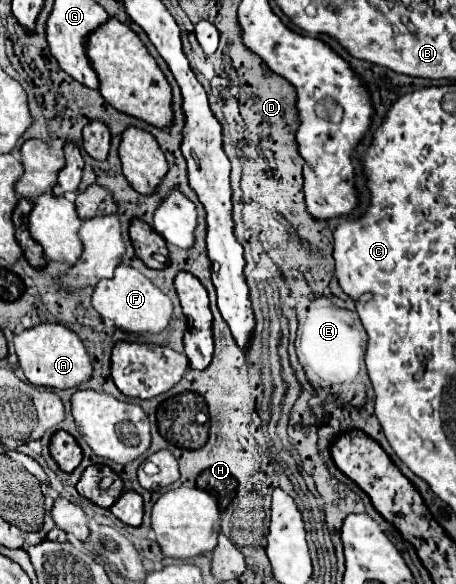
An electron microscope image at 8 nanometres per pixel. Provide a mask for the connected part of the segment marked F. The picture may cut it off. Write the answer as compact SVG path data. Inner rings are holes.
M120 264L116 268L114 278L100 280L96 284L92 294L92 306L104 320L112 320L116 328L124 332L138 332L138 334L162 332L168 326L174 308L172 300L160 288L156 288L144 274L140 274L138 270L126 264Z

